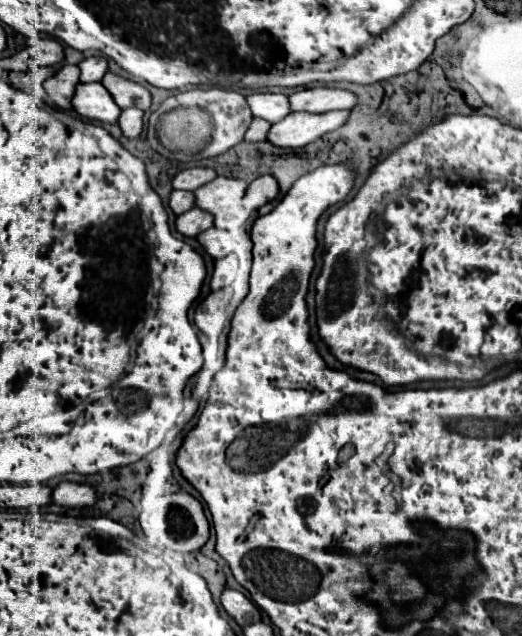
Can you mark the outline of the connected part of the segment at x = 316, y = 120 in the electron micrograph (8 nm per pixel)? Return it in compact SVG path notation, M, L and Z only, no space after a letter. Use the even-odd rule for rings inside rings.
M332 111L332 113L290 113L282 121L270 127L266 141L274 147L304 147L322 135L338 129L346 123L350 111Z

